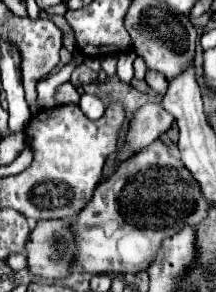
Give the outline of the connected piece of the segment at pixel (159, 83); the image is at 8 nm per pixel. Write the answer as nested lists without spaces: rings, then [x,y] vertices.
[[[147,71],[147,85],[151,87],[151,89],[155,89],[157,93],[165,93],[167,91],[167,81],[161,77],[161,73],[155,73],[155,71]]]

